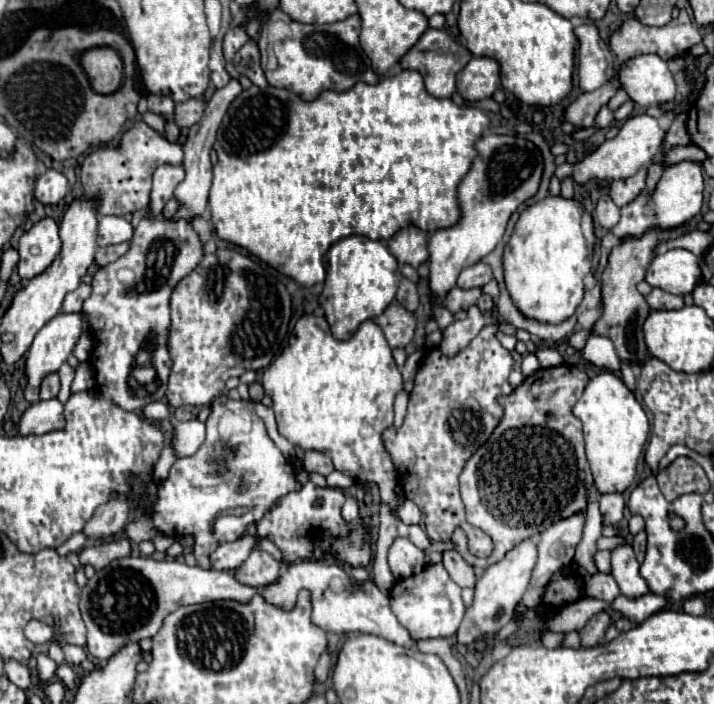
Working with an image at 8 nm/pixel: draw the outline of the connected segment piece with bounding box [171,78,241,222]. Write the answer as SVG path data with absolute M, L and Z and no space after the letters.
M231 78L231 82L219 90L215 90L215 94L211 96L211 100L207 102L207 110L203 114L203 118L189 128L189 136L187 136L187 142L183 144L183 152L185 152L185 158L183 158L183 170L185 170L185 180L175 188L175 200L179 202L179 208L175 212L175 216L171 220L187 220L191 222L195 216L201 216L207 208L207 198L209 198L209 188L211 188L211 160L209 160L209 152L213 148L213 142L215 142L215 134L217 134L217 128L229 108L229 104L241 94L241 84L239 80Z

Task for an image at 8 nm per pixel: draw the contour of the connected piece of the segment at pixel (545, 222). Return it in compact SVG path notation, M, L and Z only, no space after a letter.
M549 194L537 204L527 206L515 224L511 240L505 246L505 254L503 254L505 282L507 282L507 290L511 290L511 298L515 298L515 306L519 306L519 310L523 310L527 318L535 318L539 322L559 324L567 320L583 300L583 292L585 292L583 278L591 272L593 246L595 246L593 220L579 200Z

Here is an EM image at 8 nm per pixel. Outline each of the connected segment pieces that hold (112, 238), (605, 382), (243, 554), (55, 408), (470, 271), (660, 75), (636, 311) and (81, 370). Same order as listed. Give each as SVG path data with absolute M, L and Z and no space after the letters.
M99 216L99 246L129 242L133 226L123 216Z
M605 370L589 380L573 414L583 422L587 460L591 464L595 488L599 494L625 492L635 480L637 462L649 438L649 420L643 406L635 400L633 392L625 388L623 380Z
M243 534L235 542L227 542L227 544L219 546L211 554L213 568L215 570L235 570L241 562L245 562L245 558L253 552L253 548L257 548L259 540L261 540L261 536L257 536L257 534Z
M57 398L35 402L19 422L19 434L47 434L65 426L63 404Z
M477 262L475 266L469 266L465 268L461 274L459 274L459 280L457 280L457 286L467 290L467 288L475 288L475 286L485 286L489 280L493 278L493 272L487 264L483 262Z
M641 54L629 58L619 68L621 88L641 108L663 104L675 98L675 80L667 62L657 54Z
M651 230L639 240L625 240L621 242L609 256L609 264L603 272L603 282L601 282L601 304L603 304L603 314L599 320L593 324L591 334L607 336L613 340L617 356L621 362L627 364L643 364L649 358L649 350L643 340L643 322L649 316L651 308L647 306L645 298L637 292L637 284L645 278L645 272L653 260L653 250L657 246L657 232Z
M81 362L77 366L77 372L75 372L75 380L71 384L71 394L75 392L83 392L83 390L91 390L95 388L95 380L93 380L93 372L89 368L87 362Z

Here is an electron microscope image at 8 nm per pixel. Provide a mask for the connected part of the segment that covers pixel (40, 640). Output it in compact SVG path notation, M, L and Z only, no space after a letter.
M31 620L27 626L25 626L25 636L33 642L33 644L45 644L53 638L53 630L41 622L41 620Z

